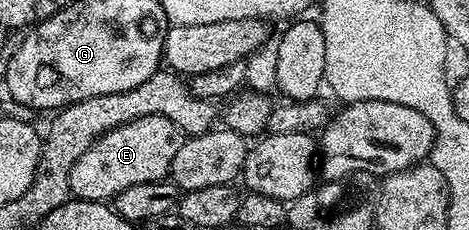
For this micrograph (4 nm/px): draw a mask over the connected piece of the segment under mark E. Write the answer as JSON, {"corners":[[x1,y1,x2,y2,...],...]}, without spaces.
{"corners":[[142,116,128,124,114,126,88,147,70,172,70,191,86,202,112,200,131,185,163,182,171,172,171,162,181,139,176,125,162,116]]}

